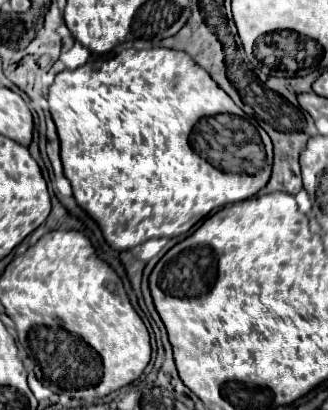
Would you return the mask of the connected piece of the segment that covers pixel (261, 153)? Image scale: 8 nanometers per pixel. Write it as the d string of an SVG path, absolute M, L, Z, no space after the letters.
M153 47L153 49L143 49L143 51L123 49L121 53L117 53L111 59L89 61L87 65L83 65L79 69L61 71L55 77L53 85L49 87L47 101L49 101L49 111L53 111L53 121L57 125L60 140L60 157L63 169L65 169L65 177L69 179L69 183L73 187L73 197L75 197L77 205L81 209L89 211L89 215L99 223L105 241L113 249L123 251L123 249L133 249L133 247L137 247L137 245L141 245L141 243L145 243L147 239L153 239L153 237L183 235L195 223L199 223L203 217L207 217L213 209L223 207L227 203L245 201L245 199L253 197L259 189L263 189L267 185L267 181L269 181L271 159L267 159L267 155L265 155L265 151L267 151L265 149L265 139L261 137L259 127L253 123L251 117L245 117L245 113L231 101L231 97L187 53L181 53L181 51L175 51L175 49L163 49L163 47Z

